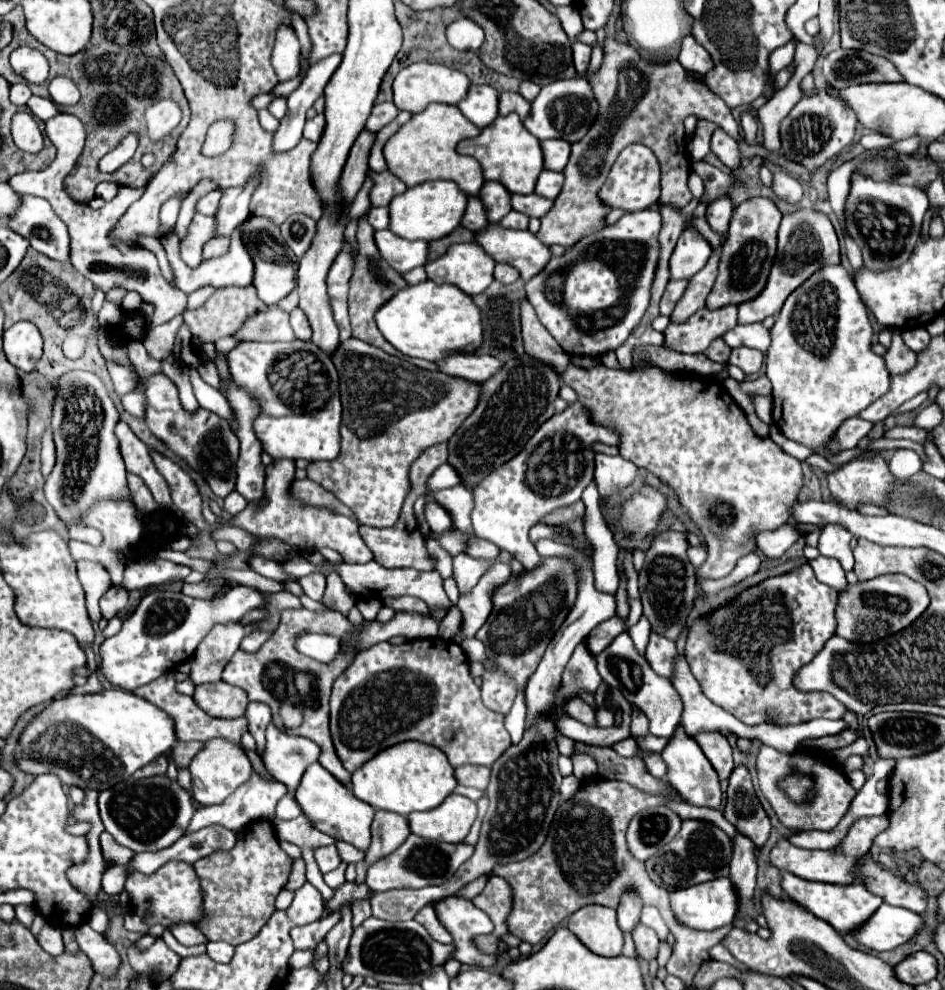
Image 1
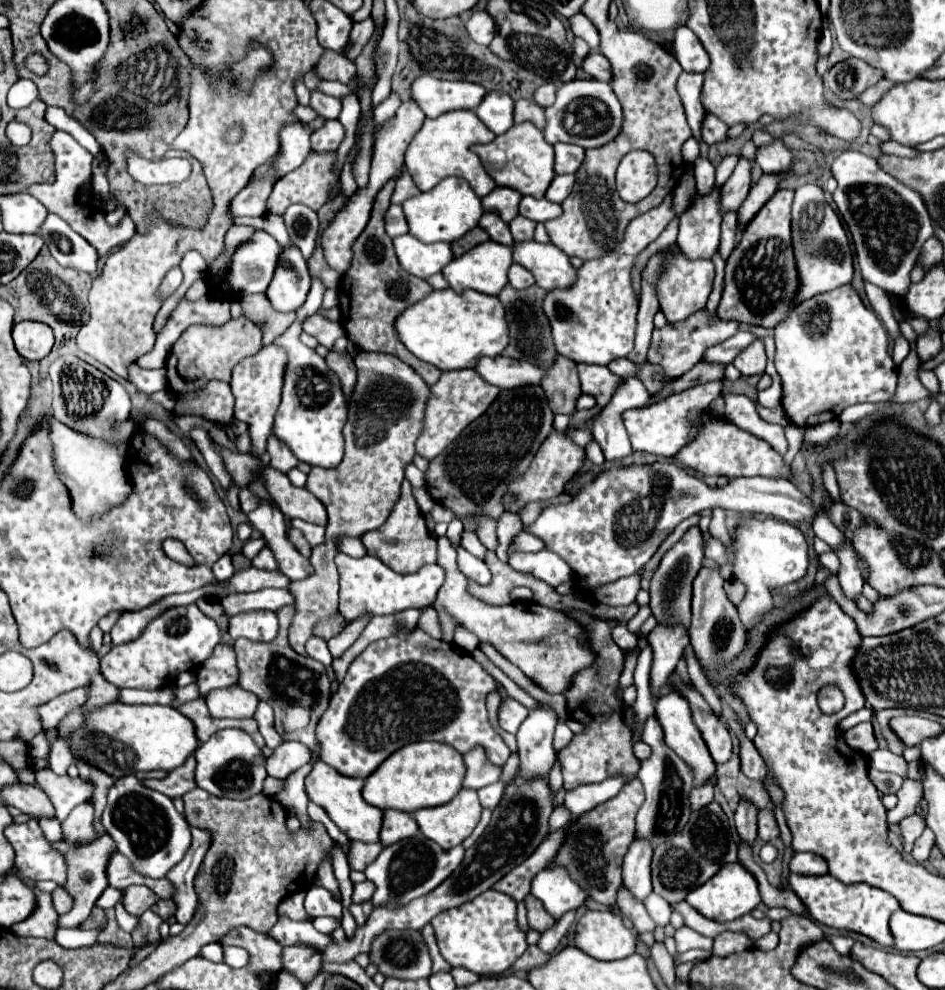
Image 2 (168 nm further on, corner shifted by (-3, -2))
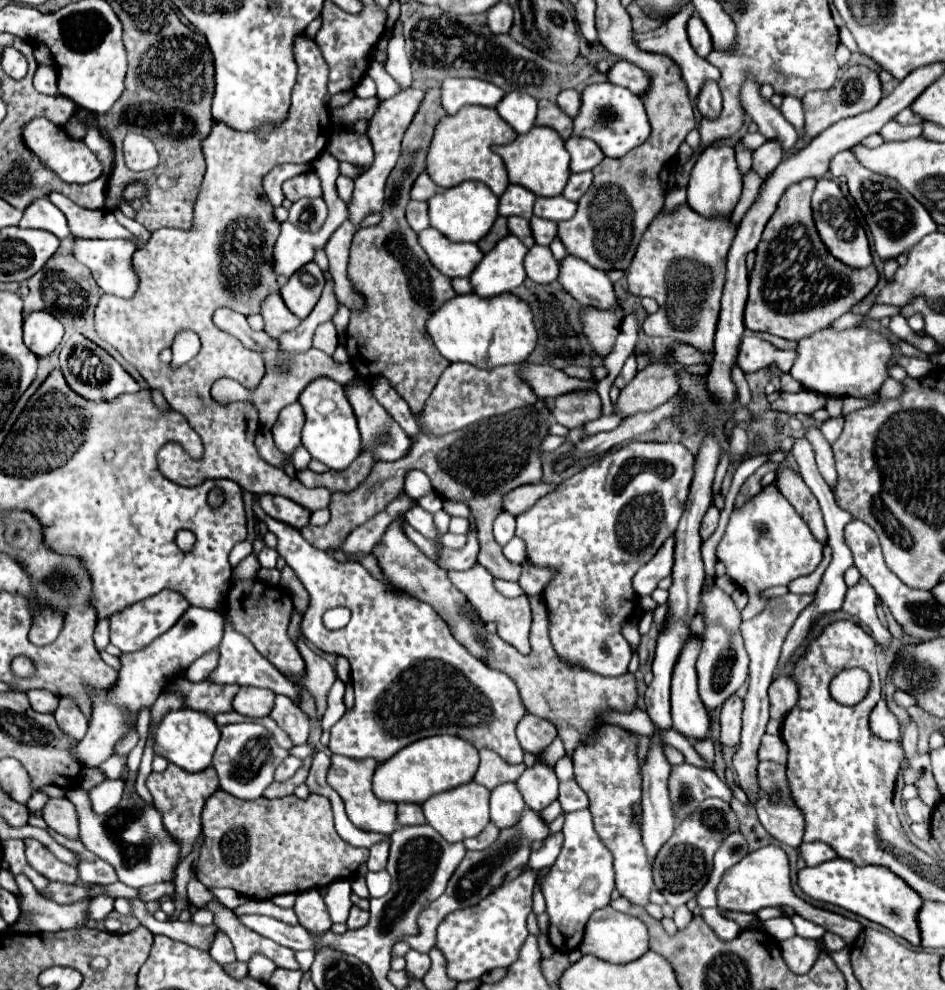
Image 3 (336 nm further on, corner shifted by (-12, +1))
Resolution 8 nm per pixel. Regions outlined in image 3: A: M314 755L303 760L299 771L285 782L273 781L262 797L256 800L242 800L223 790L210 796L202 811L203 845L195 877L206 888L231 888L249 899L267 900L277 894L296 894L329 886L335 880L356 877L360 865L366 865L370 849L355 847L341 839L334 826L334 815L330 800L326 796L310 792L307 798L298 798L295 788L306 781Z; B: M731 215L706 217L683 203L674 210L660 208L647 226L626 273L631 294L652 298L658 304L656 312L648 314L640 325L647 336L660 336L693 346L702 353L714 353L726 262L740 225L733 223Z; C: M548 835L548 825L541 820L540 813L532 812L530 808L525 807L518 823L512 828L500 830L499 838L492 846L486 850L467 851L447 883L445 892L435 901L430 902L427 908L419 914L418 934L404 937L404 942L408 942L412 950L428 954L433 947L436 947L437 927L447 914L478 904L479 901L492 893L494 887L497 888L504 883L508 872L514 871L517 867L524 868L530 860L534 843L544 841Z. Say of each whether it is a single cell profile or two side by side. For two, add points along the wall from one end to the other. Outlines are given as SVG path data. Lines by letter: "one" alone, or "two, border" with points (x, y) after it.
A: two, border (294, 793), (276, 798), (262, 797)
B: one
C: one

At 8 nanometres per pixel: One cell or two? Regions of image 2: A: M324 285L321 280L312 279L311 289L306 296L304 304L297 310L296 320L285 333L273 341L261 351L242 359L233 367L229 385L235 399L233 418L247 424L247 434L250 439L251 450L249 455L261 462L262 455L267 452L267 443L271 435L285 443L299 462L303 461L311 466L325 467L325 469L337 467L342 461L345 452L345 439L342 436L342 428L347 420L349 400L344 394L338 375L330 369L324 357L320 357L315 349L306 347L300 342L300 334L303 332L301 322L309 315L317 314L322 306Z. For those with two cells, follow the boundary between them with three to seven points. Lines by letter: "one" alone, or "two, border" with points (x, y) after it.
A: two, border (273, 344), (285, 353), (286, 360), (283, 368), (279, 405), (273, 416), (271, 433)

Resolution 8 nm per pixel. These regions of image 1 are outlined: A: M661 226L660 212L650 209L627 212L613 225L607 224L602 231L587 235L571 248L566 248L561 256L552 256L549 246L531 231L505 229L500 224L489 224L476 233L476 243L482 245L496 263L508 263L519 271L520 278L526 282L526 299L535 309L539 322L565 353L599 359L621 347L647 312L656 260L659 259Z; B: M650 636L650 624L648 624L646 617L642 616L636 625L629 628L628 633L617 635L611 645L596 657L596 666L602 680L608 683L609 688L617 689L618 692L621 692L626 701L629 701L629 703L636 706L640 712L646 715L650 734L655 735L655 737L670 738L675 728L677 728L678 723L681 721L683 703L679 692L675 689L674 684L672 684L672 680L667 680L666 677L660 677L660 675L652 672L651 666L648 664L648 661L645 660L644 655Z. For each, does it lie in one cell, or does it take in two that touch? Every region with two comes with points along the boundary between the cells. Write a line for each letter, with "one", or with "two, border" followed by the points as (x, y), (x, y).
A: two, border (552, 256), (545, 267), (526, 282)
B: two, border (628, 632), (634, 649), (643, 656)

